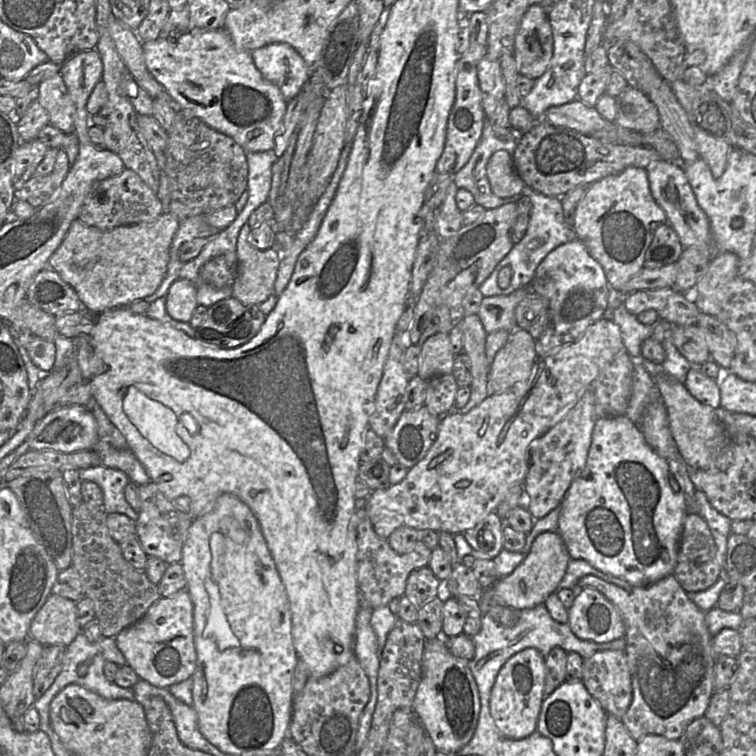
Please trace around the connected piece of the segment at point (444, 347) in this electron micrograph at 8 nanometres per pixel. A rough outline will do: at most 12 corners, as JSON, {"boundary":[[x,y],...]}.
{"boundary":[[437,332],[422,346],[418,376],[451,374],[449,334]]}

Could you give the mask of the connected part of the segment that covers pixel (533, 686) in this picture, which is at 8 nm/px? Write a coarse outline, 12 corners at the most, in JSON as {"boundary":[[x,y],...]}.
{"boundary":[[511,656],[498,672],[490,713],[520,740],[537,731],[544,656]]}

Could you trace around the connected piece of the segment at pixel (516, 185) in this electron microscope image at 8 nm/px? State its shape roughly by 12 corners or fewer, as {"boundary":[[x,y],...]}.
{"boundary":[[497,151],[486,172],[499,198],[526,187],[515,171],[512,155]]}

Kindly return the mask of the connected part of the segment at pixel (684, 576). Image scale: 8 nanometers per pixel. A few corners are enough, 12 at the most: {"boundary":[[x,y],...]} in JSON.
{"boundary":[[686,514],[672,576],[686,593],[711,587],[720,565],[708,525]]}

